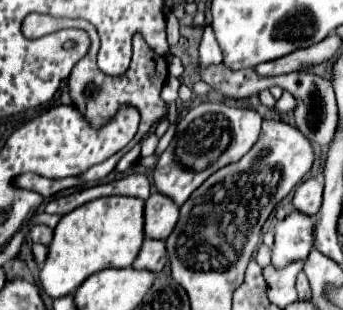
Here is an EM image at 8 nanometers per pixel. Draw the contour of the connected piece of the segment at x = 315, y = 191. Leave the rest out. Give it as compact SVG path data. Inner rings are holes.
M307 179L297 187L293 195L293 207L309 217L315 217L321 207L321 195L323 195L321 179Z

